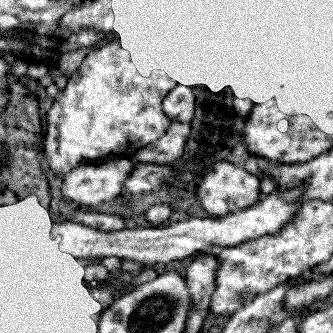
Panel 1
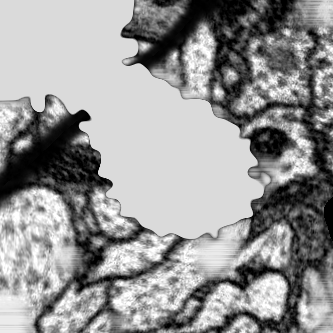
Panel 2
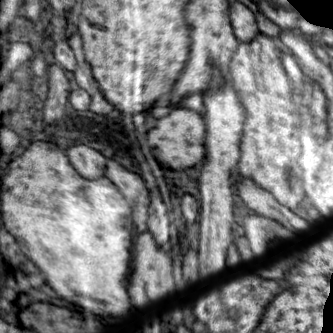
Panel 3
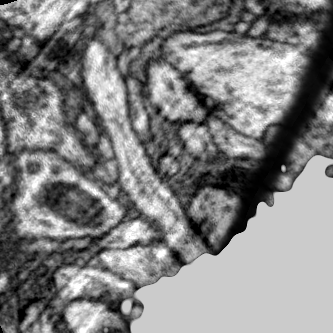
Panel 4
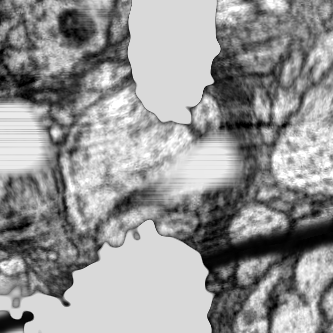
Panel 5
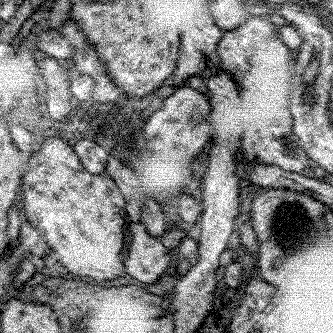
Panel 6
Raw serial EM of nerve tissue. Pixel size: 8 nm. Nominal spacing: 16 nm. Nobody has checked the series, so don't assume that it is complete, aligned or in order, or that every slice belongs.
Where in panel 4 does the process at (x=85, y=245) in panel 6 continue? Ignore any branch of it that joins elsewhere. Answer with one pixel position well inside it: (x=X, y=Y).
(x=249, y=84)

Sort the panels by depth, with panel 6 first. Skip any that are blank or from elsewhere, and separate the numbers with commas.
6, 3, 1, 4, 2, 5

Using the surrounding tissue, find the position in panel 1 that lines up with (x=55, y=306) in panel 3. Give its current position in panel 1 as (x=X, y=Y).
(x=38, y=111)

